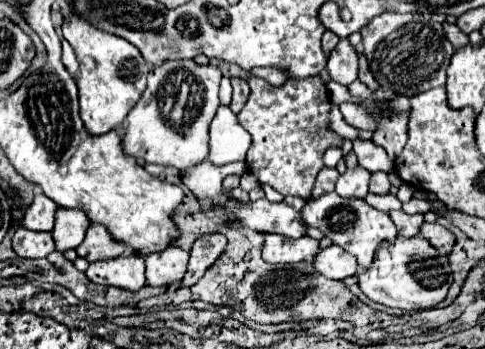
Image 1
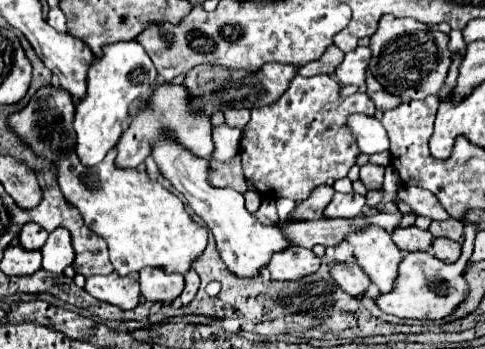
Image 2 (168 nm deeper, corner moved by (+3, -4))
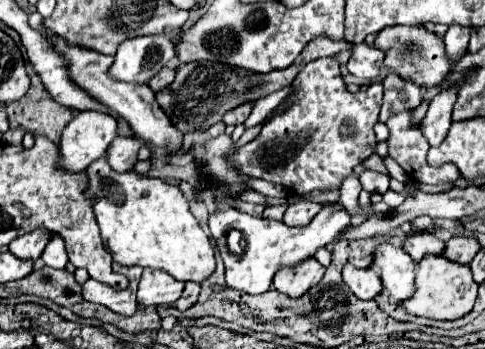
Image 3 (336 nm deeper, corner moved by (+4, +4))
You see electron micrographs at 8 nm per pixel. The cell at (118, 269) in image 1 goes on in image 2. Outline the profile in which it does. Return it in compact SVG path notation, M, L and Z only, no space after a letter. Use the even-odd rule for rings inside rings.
M111 272L107 276L91 276L85 282L85 290L97 300L115 304L123 310L135 308L139 304L139 272L119 276Z

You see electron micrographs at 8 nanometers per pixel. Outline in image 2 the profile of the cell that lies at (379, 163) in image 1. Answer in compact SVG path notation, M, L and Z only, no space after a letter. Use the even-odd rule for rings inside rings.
M367 162L365 166L361 166L361 182L365 184L365 188L381 188L383 186L383 174L385 174L385 166L377 166Z

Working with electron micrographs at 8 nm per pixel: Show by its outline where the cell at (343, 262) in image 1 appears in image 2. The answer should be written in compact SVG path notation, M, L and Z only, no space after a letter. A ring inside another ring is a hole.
M343 262L331 266L331 278L351 296L359 296L369 286L369 276L355 264L355 262Z

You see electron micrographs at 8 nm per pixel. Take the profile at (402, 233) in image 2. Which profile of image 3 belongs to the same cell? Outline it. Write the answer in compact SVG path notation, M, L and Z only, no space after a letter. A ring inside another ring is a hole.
M426 232L426 234L414 234L410 236L410 240L406 240L404 244L404 250L412 256L414 262L420 262L424 256L428 254L434 254L434 256L440 256L444 254L444 240L440 240L434 232Z

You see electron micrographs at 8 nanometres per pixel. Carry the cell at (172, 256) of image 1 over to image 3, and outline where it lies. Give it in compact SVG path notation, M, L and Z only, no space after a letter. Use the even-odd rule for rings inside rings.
M144 268L138 286L138 302L144 306L172 306L184 292L184 284L178 284L170 274L162 270Z

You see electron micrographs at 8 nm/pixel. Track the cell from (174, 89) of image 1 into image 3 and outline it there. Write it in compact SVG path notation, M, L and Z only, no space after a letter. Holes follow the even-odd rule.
M116 136L108 148L108 164L114 172L128 172L136 164L136 154L142 144L136 138Z

